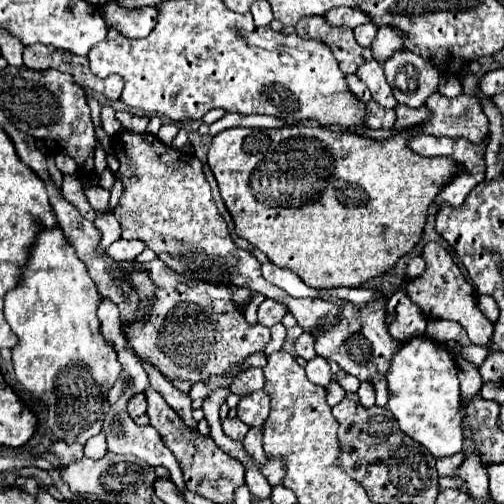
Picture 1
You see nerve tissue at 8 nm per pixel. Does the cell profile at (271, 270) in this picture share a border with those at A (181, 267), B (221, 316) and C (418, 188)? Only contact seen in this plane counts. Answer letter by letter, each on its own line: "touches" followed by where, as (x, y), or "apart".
A: touches (285, 290)
B: apart
C: touches (297, 276)

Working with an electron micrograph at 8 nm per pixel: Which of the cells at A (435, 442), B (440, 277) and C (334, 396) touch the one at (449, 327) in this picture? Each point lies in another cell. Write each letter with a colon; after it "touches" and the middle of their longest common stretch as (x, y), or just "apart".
A: touches (432, 338)
B: touches (449, 320)
C: apart

